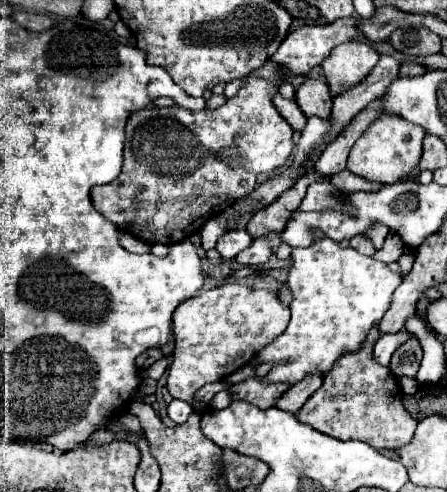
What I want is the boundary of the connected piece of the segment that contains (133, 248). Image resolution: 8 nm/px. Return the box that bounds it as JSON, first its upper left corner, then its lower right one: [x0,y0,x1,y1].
[119,232,150,254]

